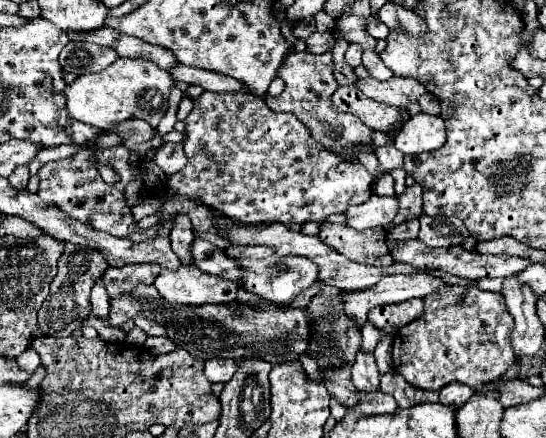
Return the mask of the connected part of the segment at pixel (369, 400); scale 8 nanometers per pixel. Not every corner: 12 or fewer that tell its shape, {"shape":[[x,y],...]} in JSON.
{"shape":[[360,393],[352,411],[364,415],[396,413],[398,403],[388,393]]}

